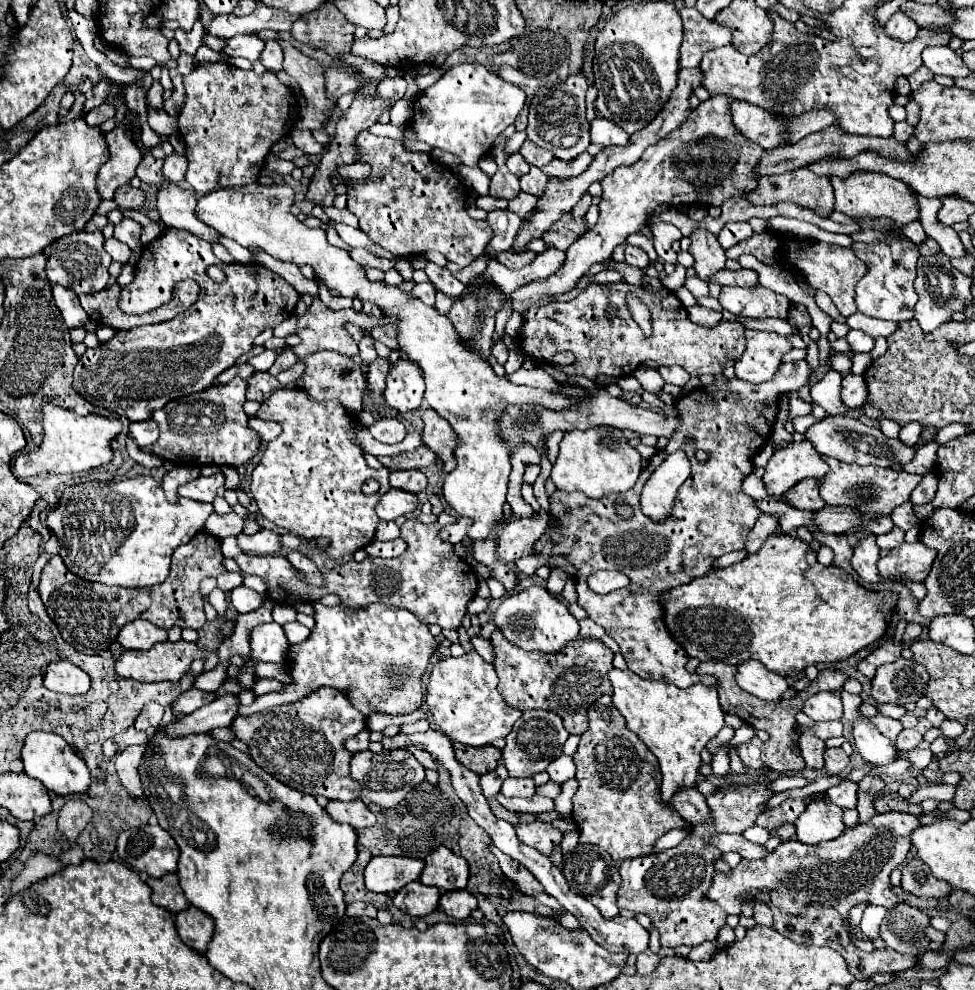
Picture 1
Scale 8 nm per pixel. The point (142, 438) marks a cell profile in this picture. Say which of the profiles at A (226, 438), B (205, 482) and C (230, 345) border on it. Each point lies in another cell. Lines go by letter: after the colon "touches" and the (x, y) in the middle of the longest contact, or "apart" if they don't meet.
A: touches (158, 433)
B: apart
C: touches (141, 421)

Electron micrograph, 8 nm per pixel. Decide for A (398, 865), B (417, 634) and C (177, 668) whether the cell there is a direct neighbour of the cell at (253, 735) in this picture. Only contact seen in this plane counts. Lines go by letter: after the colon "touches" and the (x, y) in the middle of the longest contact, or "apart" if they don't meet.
A: apart
B: touches (307, 696)
C: apart

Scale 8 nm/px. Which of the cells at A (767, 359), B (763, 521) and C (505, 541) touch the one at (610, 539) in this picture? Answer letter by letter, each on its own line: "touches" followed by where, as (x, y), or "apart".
A: touches (759, 382)
B: touches (750, 529)
C: touches (536, 539)

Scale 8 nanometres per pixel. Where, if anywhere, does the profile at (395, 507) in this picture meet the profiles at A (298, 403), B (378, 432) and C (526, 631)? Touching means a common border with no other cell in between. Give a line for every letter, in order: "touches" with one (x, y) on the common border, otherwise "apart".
A: touches (378, 501)
B: apart
C: apart

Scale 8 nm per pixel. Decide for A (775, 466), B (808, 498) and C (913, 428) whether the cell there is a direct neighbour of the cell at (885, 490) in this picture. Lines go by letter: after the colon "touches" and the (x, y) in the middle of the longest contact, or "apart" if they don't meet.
A: touches (824, 464)
B: touches (819, 493)
C: apart

